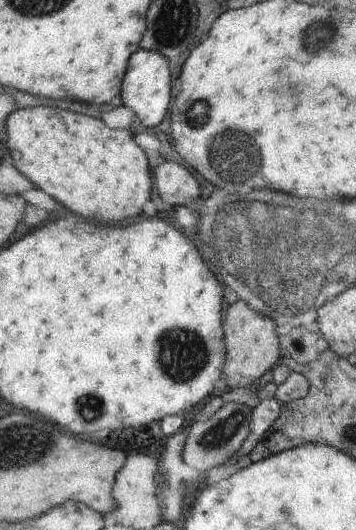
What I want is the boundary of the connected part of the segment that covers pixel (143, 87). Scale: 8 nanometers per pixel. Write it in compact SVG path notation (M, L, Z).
M137 49L129 58L127 72L121 84L121 105L134 112L143 128L155 128L169 106L171 98L171 74L167 68L167 59L158 52Z

